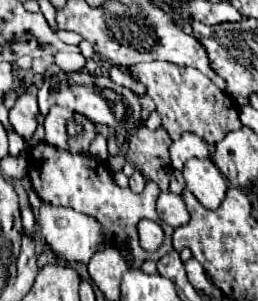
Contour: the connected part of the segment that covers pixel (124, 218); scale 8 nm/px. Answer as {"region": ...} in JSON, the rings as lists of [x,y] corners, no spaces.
{"region":[[[40,142],[34,146],[28,154],[28,176],[32,180],[34,190],[38,196],[54,206],[70,206],[82,214],[88,214],[96,218],[104,228],[104,238],[112,246],[128,246],[134,254],[132,268],[140,268],[144,260],[160,260],[164,254],[172,250],[172,232],[174,228],[162,226],[164,230],[164,244],[156,252],[146,252],[138,242],[138,222],[142,218],[160,220],[156,212],[156,200],[160,194],[160,188],[154,182],[148,182],[142,194],[134,194],[130,188],[118,188],[112,180],[112,172],[108,170],[106,162],[90,158],[90,156],[78,156],[70,154],[68,150],[58,150],[54,146],[48,146],[46,142]]]}

